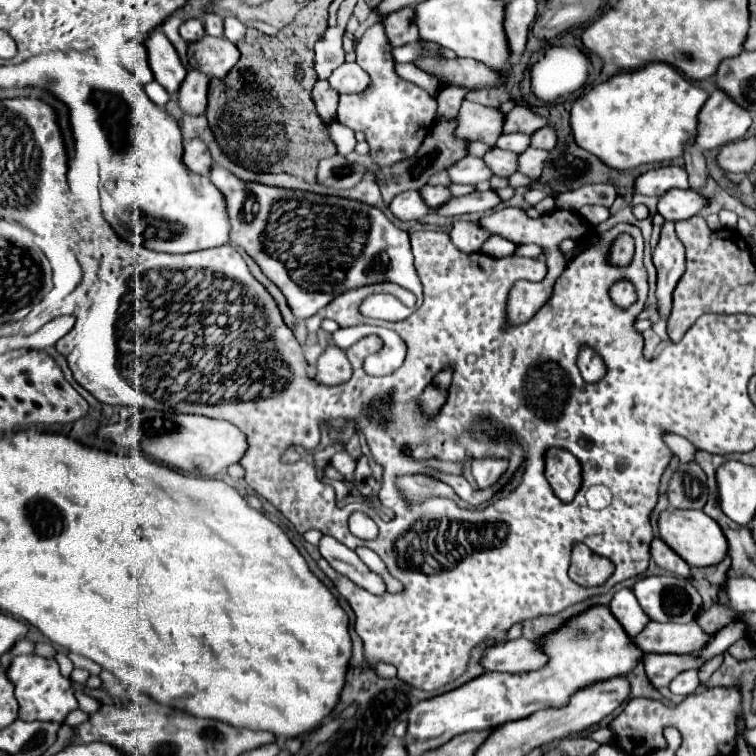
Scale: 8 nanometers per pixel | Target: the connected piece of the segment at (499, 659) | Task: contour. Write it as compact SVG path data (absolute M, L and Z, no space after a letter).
M519 637L503 645L493 643L491 647L485 647L479 663L487 671L519 673L519 671L531 671L543 667L547 663L547 657L537 649L533 641Z

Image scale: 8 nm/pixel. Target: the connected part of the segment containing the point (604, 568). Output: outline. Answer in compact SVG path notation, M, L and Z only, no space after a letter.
M577 543L573 547L569 577L575 583L579 583L583 587L597 587L597 585L605 583L613 571L615 571L615 567L611 565L611 561L607 561L607 557L595 555L583 543Z

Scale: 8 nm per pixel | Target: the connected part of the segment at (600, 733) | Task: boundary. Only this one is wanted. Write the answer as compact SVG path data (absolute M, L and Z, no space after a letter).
M608 727L599 728L591 731L588 738L598 742L600 745L611 744L613 742L613 732Z

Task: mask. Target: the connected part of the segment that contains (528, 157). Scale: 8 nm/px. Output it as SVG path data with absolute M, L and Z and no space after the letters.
M527 149L527 151L523 151L521 155L519 155L519 159L517 159L517 163L519 163L519 173L523 173L523 175L527 175L527 177L531 177L533 181L537 181L539 179L539 175L541 175L541 169L543 169L543 163L545 163L545 159L547 159L547 151L541 151L541 149Z

